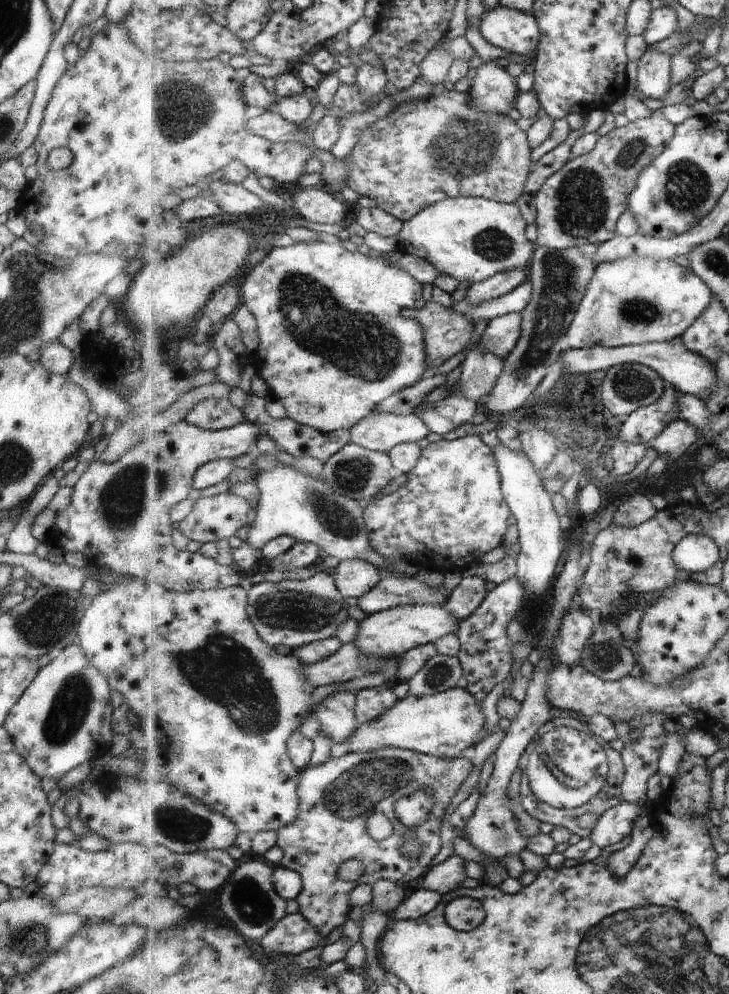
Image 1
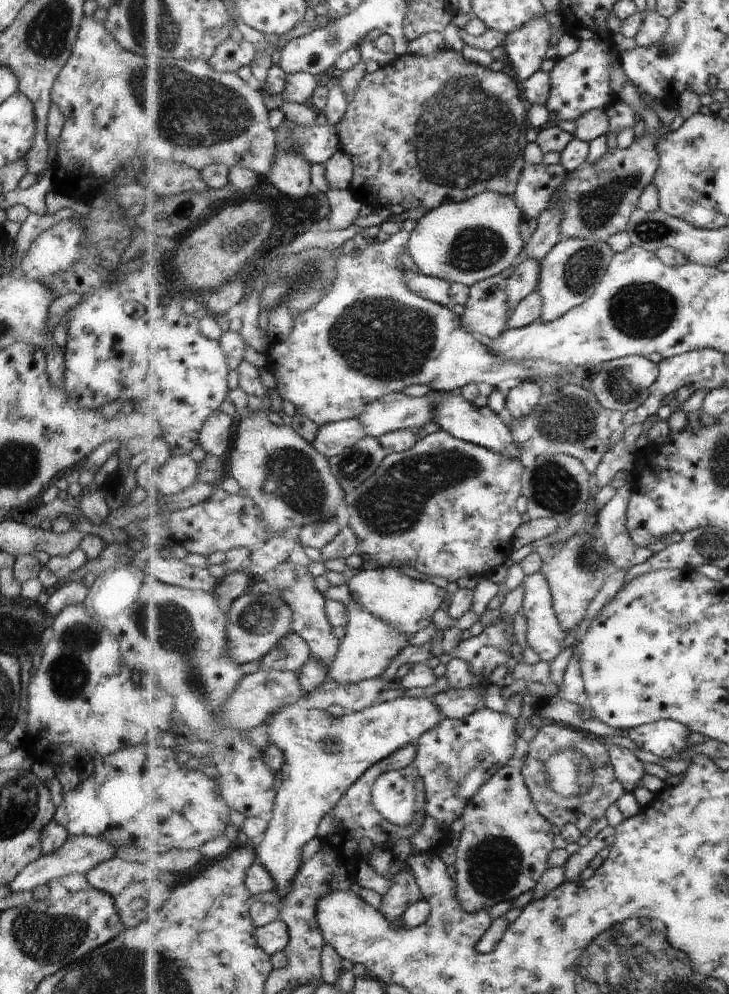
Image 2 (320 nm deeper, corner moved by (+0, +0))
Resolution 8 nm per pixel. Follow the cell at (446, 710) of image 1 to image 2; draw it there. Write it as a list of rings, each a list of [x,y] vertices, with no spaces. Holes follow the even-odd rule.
[[[398,698],[390,702],[381,703],[379,705],[373,705],[367,710],[359,711],[357,713],[348,712],[342,717],[331,716],[329,712],[325,710],[311,710],[305,708],[302,704],[291,704],[291,706],[283,706],[279,712],[275,712],[275,714],[269,716],[267,718],[267,722],[265,722],[265,731],[268,736],[268,740],[270,745],[279,746],[283,752],[285,752],[285,766],[280,771],[279,776],[282,778],[282,786],[278,790],[278,800],[276,802],[276,808],[273,810],[272,819],[269,821],[269,828],[263,839],[256,843],[256,859],[263,866],[268,869],[268,872],[273,876],[273,880],[275,880],[275,891],[279,890],[280,895],[284,896],[284,894],[288,891],[289,886],[291,886],[291,882],[293,882],[293,878],[297,877],[297,872],[301,869],[301,864],[303,859],[301,858],[301,854],[303,854],[303,846],[307,844],[307,842],[311,842],[313,838],[317,838],[317,826],[319,826],[319,822],[325,818],[326,814],[331,814],[333,808],[345,797],[345,794],[348,794],[348,791],[356,785],[356,782],[359,781],[373,766],[377,765],[379,762],[385,760],[389,756],[393,756],[393,754],[397,753],[397,750],[404,749],[407,745],[416,745],[422,738],[423,734],[427,734],[431,732],[431,730],[436,729],[443,721],[445,720],[444,712],[441,711],[441,708],[437,706],[437,702],[433,702],[432,698]]]

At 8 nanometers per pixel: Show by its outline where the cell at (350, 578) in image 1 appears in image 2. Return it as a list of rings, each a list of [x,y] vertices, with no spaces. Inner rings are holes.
[[[377,567],[372,570],[362,570],[354,575],[348,582],[348,590],[354,601],[377,618],[389,620],[393,626],[397,626],[403,634],[415,636],[419,630],[427,628],[433,623],[433,614],[439,610],[445,588],[439,588],[431,582],[413,580],[407,574],[403,574],[396,567]]]

